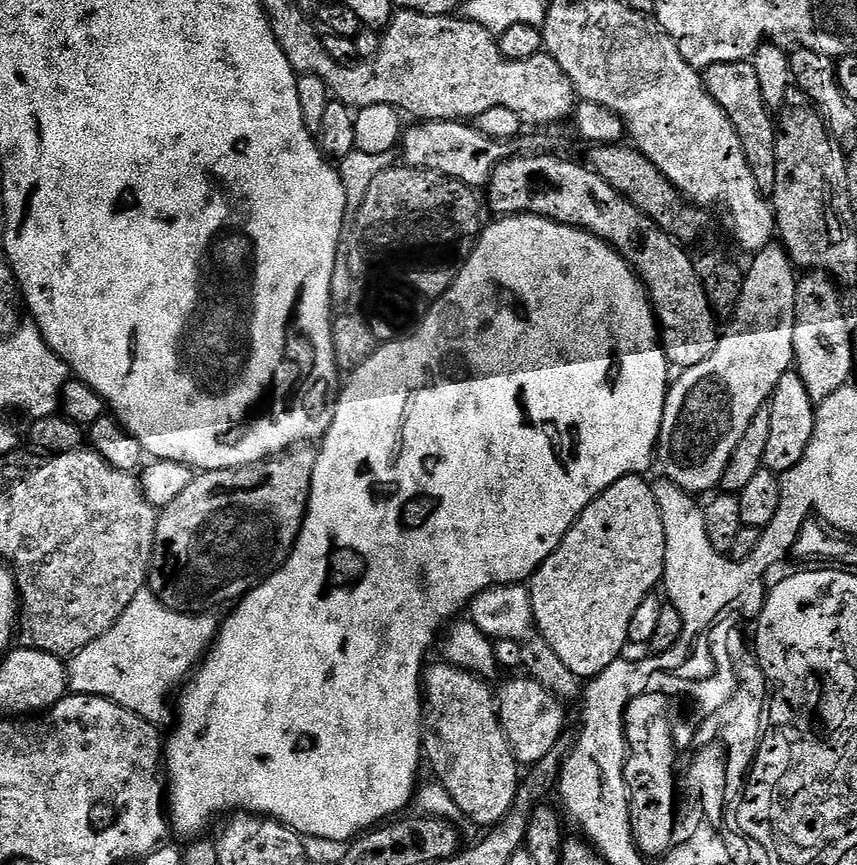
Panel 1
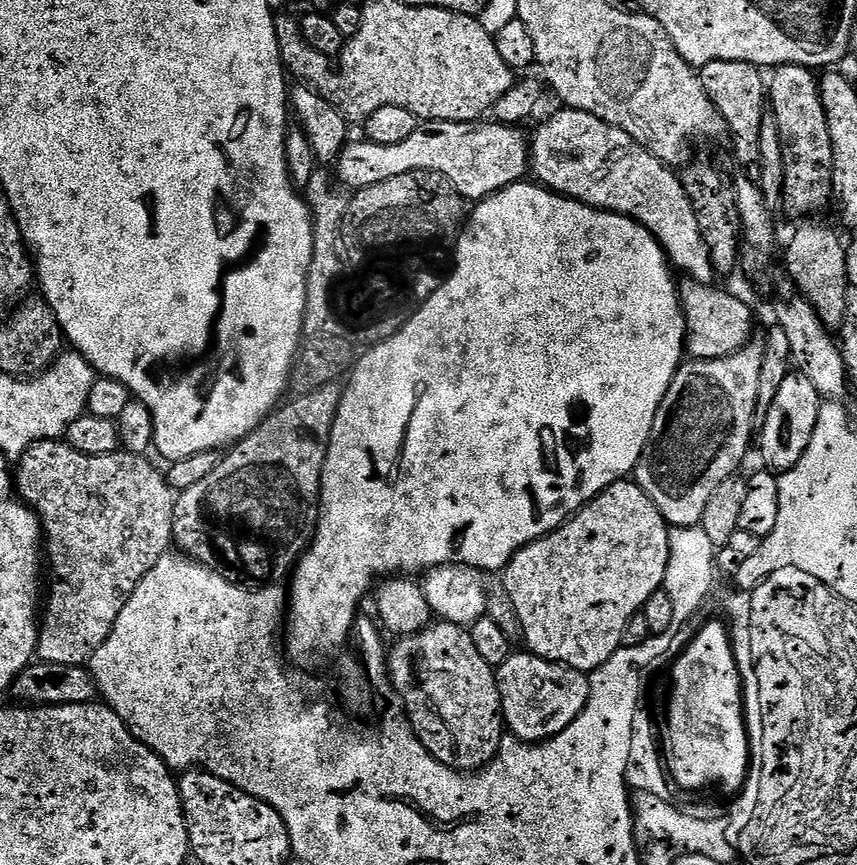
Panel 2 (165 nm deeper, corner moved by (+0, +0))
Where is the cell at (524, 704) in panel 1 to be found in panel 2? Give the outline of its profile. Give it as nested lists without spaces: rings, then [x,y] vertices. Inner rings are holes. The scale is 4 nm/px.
[[[527,650],[513,651],[495,673],[507,731],[521,742],[551,740],[562,734],[582,714],[590,698],[590,682],[585,673]]]

